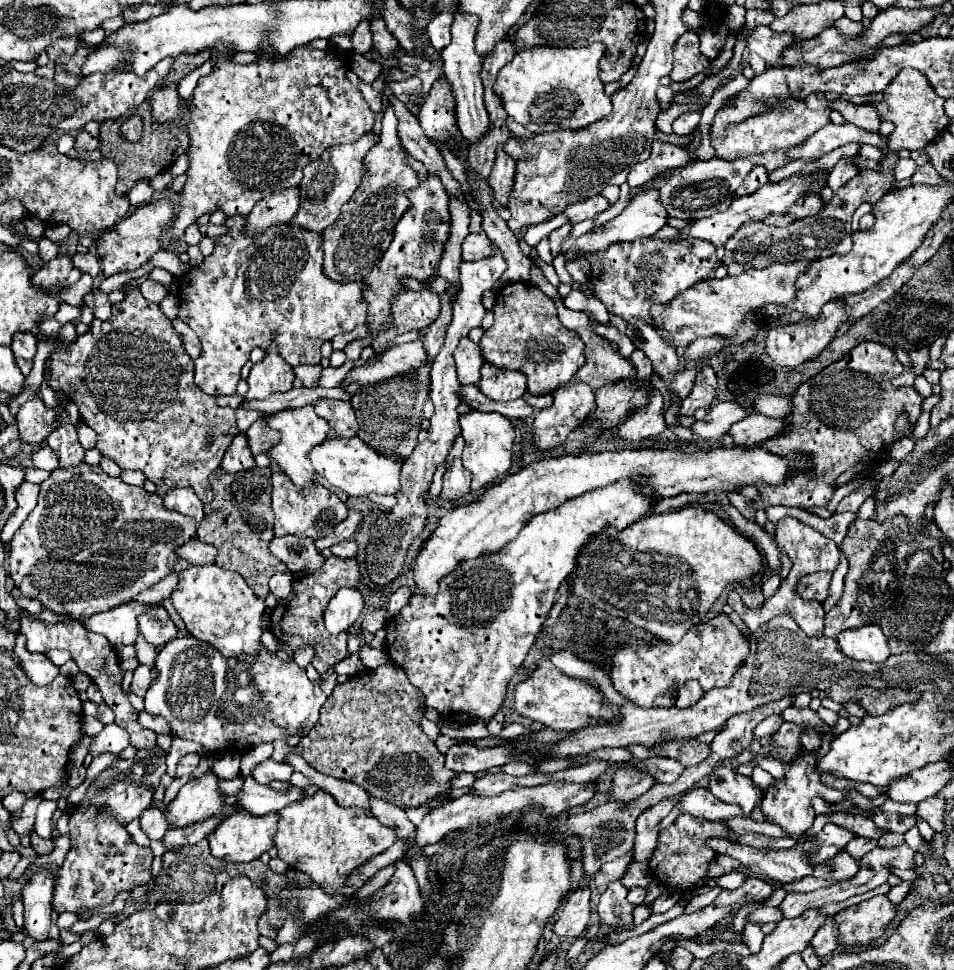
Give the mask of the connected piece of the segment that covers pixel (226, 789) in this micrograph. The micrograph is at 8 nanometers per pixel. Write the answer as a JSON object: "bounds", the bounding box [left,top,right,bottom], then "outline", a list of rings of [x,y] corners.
{"bounds":[219,775,245,795],"outline":[[[239,775],[238,777],[232,779],[232,780],[225,780],[221,779],[219,782],[219,787],[222,790],[222,792],[226,795],[235,795],[242,787],[244,781],[245,781],[245,776]]]}

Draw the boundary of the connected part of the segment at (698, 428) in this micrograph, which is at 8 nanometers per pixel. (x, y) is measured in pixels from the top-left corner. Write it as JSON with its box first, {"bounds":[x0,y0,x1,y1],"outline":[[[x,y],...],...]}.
{"bounds":[690,403,748,439],"outline":[[[718,403],[710,407],[704,421],[694,421],[690,425],[690,431],[700,439],[720,439],[728,433],[728,429],[744,419],[748,413],[744,407],[736,407],[736,403]]]}

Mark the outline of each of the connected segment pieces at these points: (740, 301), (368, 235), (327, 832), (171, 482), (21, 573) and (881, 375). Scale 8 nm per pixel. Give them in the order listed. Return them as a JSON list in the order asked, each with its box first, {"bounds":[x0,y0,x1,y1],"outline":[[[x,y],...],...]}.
[{"bounds":[650,261,812,349],"outline":[[[794,261],[794,263],[772,263],[766,269],[746,271],[738,277],[726,275],[724,279],[708,277],[680,295],[676,295],[670,303],[650,307],[650,317],[654,327],[668,331],[668,341],[676,349],[684,349],[692,339],[698,337],[714,337],[714,335],[732,335],[736,331],[736,323],[740,323],[740,315],[744,311],[756,311],[756,307],[764,303],[788,303],[796,291],[796,275],[806,271],[812,261]]]},{"bounds":[322,105,420,283],"outline":[[[388,105],[384,119],[382,119],[382,133],[380,141],[370,149],[364,159],[366,175],[352,195],[348,203],[344,203],[340,211],[340,219],[328,231],[322,233],[324,237],[324,273],[338,281],[348,283],[356,279],[364,279],[374,265],[382,259],[384,251],[392,241],[392,227],[400,221],[400,215],[408,209],[406,193],[420,183],[418,173],[404,163],[404,147],[396,133],[396,115],[392,105]]]},{"bounds":[274,791,396,891],"outline":[[[316,791],[312,797],[290,803],[276,815],[278,831],[274,845],[278,849],[278,857],[290,867],[308,873],[312,881],[320,883],[320,887],[326,891],[340,891],[348,879],[348,871],[360,867],[360,863],[366,863],[396,843],[394,829],[372,819],[370,811],[358,807],[344,809],[332,799],[332,795],[324,791]]]},{"bounds":[46,287,238,503],"outline":[[[132,287],[126,299],[112,307],[112,317],[104,325],[92,325],[92,331],[78,335],[72,343],[54,339],[52,345],[54,351],[46,361],[50,371],[48,385],[78,405],[80,421],[96,431],[96,449],[104,457],[110,457],[120,469],[142,471],[158,487],[158,493],[174,487],[192,487],[202,503],[212,501],[208,475],[220,467],[228,445],[238,435],[234,409],[216,405],[212,395],[202,393],[194,385],[194,361],[186,353],[182,337],[156,303],[148,303],[138,287]]]},{"bounds":[8,463,196,619],"outline":[[[82,463],[82,465],[74,467],[74,469],[56,469],[56,471],[52,471],[50,479],[46,479],[42,483],[38,505],[34,507],[34,511],[28,515],[28,519],[24,521],[24,525],[16,531],[14,539],[10,541],[10,551],[8,551],[10,575],[12,575],[16,587],[22,591],[24,597],[38,599],[44,607],[52,609],[54,613],[66,613],[66,615],[74,615],[74,617],[80,617],[80,619],[88,619],[94,613],[108,611],[114,605],[122,605],[122,603],[130,601],[140,591],[144,591],[144,589],[152,587],[154,583],[158,583],[160,579],[164,579],[172,571],[174,563],[178,561],[174,549],[180,543],[186,543],[186,539],[194,539],[194,537],[196,537],[196,525],[192,523],[192,519],[188,519],[186,515],[174,513],[174,511],[164,511],[160,495],[156,495],[156,493],[150,495],[142,487],[132,487],[132,485],[126,485],[118,477],[108,477],[100,467],[90,467],[88,463]]]},{"bounds":[754,341,922,509],"outline":[[[864,341],[852,349],[844,359],[832,363],[820,371],[812,381],[798,387],[794,399],[794,413],[788,417],[790,429],[776,439],[760,443],[772,453],[788,455],[790,451],[802,451],[812,459],[812,471],[794,475],[788,483],[776,489],[758,485],[762,497],[754,501],[756,509],[766,509],[770,505],[784,507],[826,507],[834,495],[832,483],[838,475],[858,461],[872,463],[876,453],[896,437],[894,421],[900,413],[906,413],[912,423],[920,415],[922,397],[912,387],[894,387],[892,379],[904,371],[902,363],[896,359],[894,351],[872,341]]]}]

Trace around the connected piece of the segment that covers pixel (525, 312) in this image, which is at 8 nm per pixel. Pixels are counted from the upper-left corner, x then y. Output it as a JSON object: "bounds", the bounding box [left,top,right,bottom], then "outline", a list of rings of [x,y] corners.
{"bounds":[480,283,584,395],"outline":[[[508,283],[496,295],[494,323],[482,335],[480,347],[484,359],[500,369],[522,371],[528,379],[528,393],[550,395],[566,385],[584,365],[584,343],[568,331],[560,319],[552,299],[528,283]]]}

